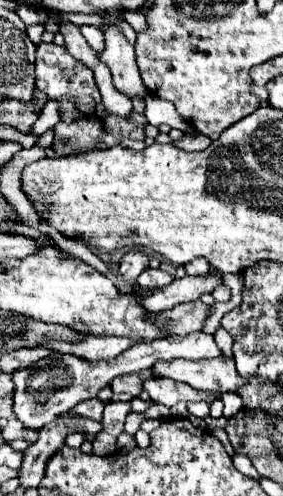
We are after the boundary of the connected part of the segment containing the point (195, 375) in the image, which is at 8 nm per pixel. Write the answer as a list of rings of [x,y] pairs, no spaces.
[[[174,359],[174,361],[158,361],[150,367],[154,377],[168,377],[172,381],[194,385],[194,389],[222,389],[236,391],[242,385],[242,377],[238,377],[234,369],[234,359]]]

